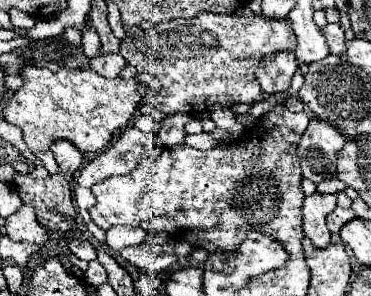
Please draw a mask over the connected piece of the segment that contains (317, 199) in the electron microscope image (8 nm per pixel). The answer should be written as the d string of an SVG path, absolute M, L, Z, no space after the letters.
M313 193L305 197L303 203L303 231L313 241L315 247L327 247L331 233L325 225L325 217L335 209L337 197Z

